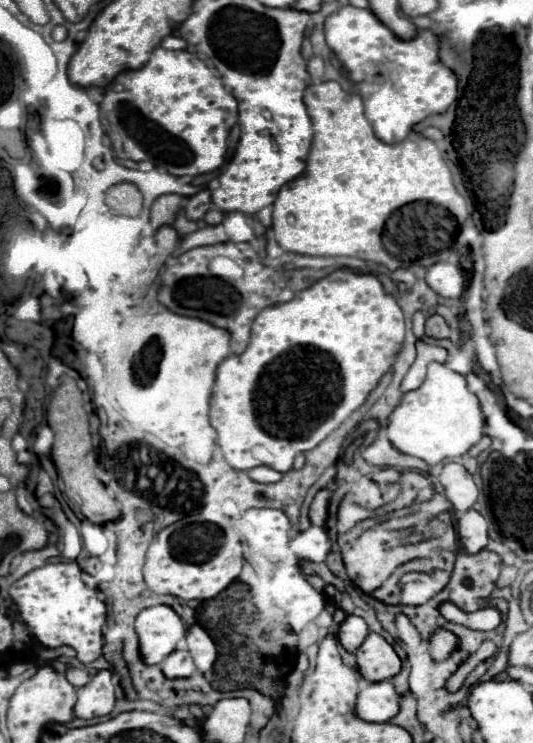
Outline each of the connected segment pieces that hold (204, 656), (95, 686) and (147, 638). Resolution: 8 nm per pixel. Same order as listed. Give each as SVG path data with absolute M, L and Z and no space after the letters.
M199 624L189 626L187 648L189 648L199 672L207 672L213 668L213 662L217 658L217 648L215 648L213 640L209 638L209 634Z
M111 670L97 672L91 682L77 688L75 716L77 718L99 718L107 716L115 704L115 690L111 684Z
M171 606L145 608L135 620L135 628L141 640L141 656L149 664L159 664L185 636L185 624Z

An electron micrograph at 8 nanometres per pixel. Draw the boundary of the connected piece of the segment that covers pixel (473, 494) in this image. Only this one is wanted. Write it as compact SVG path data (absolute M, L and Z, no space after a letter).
M455 462L445 464L443 472L439 474L439 480L445 486L445 496L449 498L457 512L467 512L473 508L479 492L471 474L461 464Z

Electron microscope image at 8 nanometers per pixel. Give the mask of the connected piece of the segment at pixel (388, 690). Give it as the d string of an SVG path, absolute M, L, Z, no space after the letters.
M389 680L369 684L359 692L357 716L365 722L389 722L399 712L401 696Z

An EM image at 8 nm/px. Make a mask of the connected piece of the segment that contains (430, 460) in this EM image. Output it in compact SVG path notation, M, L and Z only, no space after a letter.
M431 362L423 384L407 394L399 406L389 414L387 438L391 444L409 456L421 458L427 464L439 464L445 458L463 456L483 436L483 416L475 394L469 392L461 374L449 370L445 364Z

